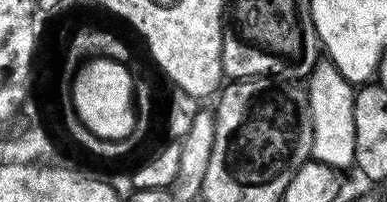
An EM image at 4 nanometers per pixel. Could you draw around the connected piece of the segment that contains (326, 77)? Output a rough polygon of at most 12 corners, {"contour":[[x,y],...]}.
{"contour":[[328,59],[307,78],[312,160],[354,164],[355,92]]}

